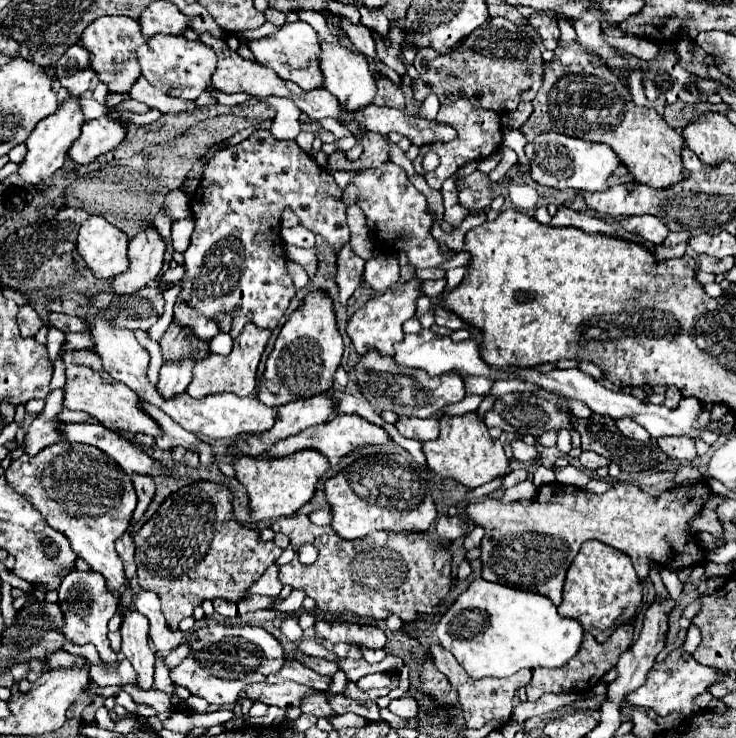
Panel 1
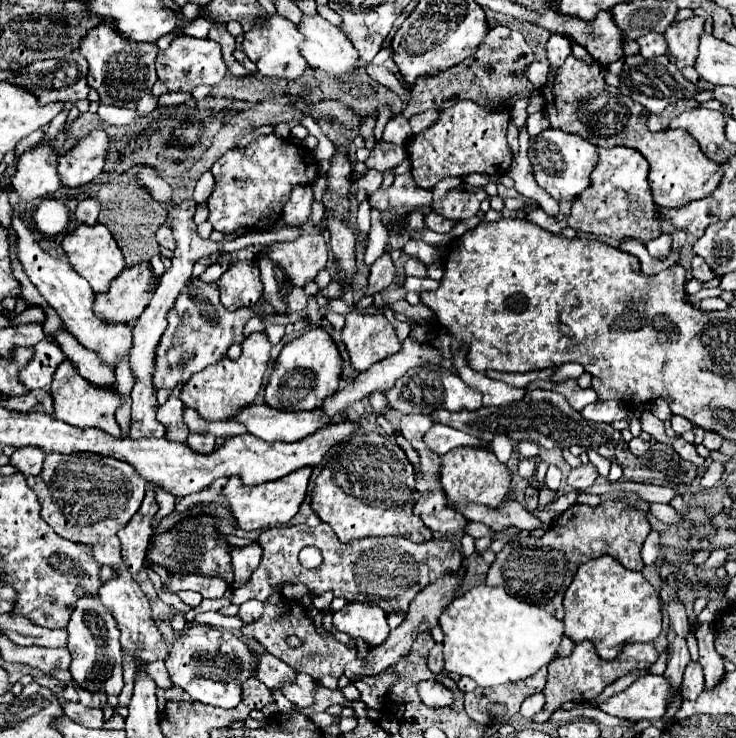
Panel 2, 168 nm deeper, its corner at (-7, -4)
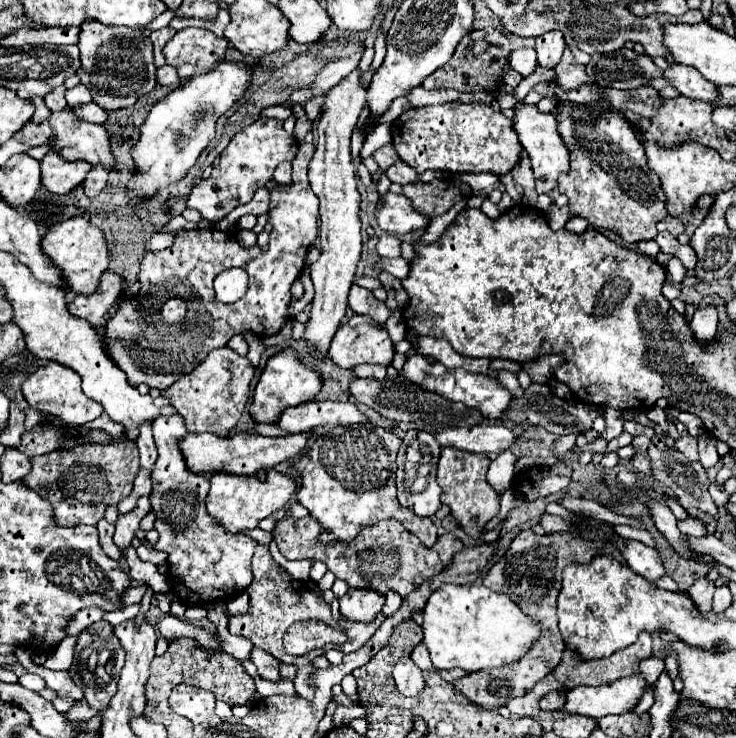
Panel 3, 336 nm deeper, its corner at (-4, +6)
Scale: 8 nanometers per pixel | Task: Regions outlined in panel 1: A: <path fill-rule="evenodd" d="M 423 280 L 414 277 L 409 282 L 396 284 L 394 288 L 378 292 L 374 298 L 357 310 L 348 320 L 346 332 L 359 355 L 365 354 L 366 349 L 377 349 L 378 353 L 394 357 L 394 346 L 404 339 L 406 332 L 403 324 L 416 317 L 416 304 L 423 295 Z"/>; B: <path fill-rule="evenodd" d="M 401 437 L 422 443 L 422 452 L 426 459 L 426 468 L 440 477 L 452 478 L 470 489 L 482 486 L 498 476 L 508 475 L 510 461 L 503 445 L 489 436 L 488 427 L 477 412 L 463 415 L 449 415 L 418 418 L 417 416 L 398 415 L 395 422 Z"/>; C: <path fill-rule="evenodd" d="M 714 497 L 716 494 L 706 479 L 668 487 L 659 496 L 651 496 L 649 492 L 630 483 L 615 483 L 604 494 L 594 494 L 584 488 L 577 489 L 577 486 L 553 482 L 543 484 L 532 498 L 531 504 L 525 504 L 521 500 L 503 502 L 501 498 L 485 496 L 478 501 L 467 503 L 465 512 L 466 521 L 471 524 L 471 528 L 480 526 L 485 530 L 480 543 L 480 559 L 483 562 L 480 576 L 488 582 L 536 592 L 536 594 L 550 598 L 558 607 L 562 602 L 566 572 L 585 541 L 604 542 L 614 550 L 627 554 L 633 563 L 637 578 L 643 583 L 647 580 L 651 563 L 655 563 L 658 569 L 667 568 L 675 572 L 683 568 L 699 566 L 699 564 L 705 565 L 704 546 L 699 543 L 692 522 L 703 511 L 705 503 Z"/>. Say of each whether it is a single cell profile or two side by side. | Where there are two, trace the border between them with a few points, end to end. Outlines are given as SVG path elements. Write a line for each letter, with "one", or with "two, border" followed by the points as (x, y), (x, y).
A: one
B: two, border (438, 419), (438, 436), (435, 439), (421, 442)
C: one

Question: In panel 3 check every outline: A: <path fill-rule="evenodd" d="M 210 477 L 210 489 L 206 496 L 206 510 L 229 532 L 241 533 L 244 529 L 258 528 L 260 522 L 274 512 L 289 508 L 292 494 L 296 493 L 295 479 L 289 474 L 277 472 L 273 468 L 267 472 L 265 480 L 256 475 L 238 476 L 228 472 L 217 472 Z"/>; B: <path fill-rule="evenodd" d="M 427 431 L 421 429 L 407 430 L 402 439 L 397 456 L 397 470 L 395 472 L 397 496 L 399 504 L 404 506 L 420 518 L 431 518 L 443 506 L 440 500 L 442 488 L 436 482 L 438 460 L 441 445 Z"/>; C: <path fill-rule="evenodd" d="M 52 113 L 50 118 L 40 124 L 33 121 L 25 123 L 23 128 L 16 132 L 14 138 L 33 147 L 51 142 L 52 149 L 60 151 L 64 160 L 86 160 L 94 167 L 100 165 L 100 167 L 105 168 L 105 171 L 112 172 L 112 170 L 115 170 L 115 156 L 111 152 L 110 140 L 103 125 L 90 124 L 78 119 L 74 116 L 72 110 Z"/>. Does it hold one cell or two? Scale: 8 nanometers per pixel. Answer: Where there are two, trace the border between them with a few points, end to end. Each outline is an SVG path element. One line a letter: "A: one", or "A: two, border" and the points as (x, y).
A: one
B: one
C: one

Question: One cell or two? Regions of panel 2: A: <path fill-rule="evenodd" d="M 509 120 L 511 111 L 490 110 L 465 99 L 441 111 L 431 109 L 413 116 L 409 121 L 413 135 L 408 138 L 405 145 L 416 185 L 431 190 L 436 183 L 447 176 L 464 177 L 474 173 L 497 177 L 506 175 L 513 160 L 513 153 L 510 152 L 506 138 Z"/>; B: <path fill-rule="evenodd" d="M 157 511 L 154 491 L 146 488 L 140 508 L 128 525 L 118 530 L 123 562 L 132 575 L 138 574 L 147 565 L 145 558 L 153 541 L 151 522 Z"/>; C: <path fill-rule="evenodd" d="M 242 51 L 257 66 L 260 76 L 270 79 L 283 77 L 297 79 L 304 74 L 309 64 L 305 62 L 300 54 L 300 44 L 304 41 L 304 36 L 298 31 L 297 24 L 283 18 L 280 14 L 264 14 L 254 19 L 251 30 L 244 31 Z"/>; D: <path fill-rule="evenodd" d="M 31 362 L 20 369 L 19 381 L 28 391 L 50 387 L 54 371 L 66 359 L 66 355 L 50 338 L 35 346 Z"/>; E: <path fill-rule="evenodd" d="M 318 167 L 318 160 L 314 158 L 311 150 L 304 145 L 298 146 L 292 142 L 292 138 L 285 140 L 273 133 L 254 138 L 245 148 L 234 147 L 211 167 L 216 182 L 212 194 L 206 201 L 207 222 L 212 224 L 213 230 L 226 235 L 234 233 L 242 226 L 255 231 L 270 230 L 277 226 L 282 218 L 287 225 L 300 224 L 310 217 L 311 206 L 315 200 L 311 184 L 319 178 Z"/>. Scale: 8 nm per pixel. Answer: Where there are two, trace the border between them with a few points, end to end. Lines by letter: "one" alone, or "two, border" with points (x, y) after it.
A: two, border (439, 111), (436, 121), (413, 134)
B: one
C: one
D: one
E: two, border (310, 185), (307, 183), (297, 184), (289, 192), (283, 204), (282, 217)

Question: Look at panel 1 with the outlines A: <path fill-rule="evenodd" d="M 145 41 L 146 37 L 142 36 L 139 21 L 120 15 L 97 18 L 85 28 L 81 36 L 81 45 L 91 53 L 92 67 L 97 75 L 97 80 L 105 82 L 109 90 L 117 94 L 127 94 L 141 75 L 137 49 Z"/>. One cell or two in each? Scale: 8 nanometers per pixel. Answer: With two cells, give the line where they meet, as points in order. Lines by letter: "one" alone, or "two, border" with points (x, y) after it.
A: one

